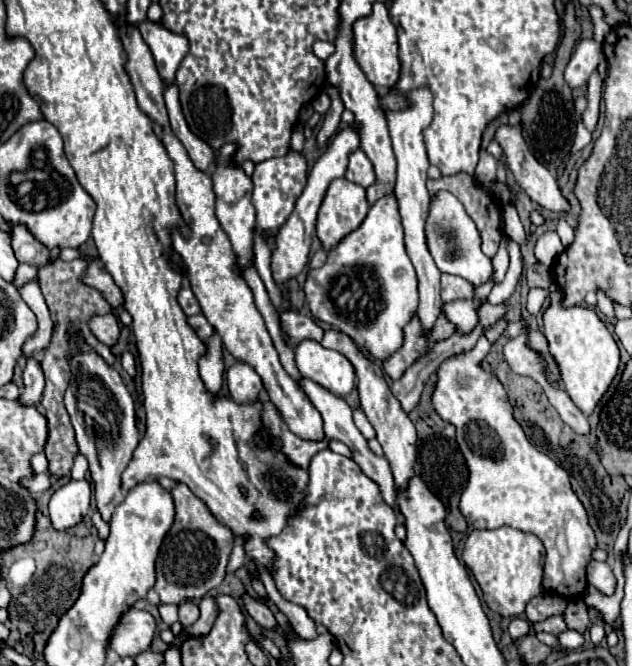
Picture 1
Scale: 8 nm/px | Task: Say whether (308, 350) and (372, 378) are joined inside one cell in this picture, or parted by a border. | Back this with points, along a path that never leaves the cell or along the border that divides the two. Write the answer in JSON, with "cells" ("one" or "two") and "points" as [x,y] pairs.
{"cells":"two","points":[[320,342],[325,348],[339,351],[350,360],[350,363],[352,363],[352,365],[354,366],[356,372],[356,387]]}

